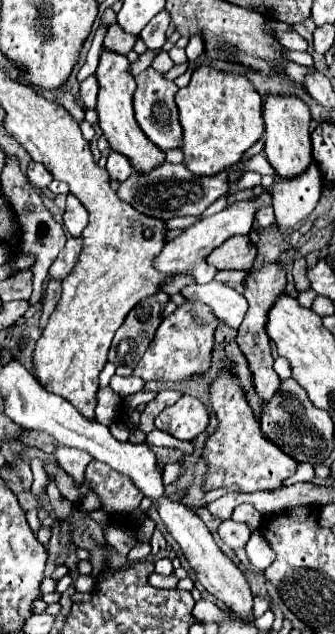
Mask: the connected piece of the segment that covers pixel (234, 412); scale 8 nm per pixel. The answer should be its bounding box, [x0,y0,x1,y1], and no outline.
[204,365,298,493]

